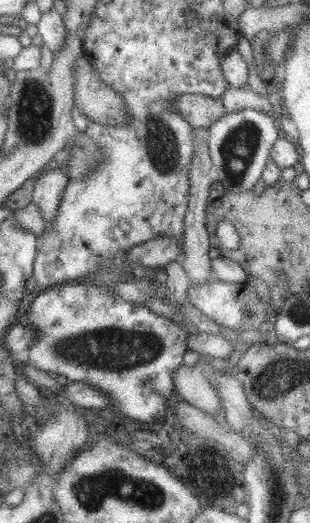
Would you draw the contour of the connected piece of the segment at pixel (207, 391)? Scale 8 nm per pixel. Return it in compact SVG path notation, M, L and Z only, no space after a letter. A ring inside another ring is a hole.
M181 364L172 373L172 384L176 397L214 417L220 407L219 395L196 365Z

